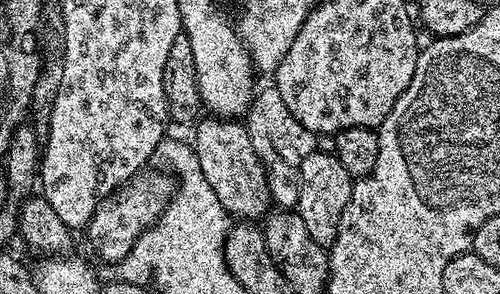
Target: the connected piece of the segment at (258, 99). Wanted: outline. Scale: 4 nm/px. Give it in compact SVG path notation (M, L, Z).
M276 87L262 88L252 97L252 105L246 113L246 127L250 142L268 175L272 204L280 210L292 210L298 202L302 162L306 162L311 152L317 151L317 137L306 130L306 126L302 126L302 122L298 122L290 110L286 110L286 102L282 102L282 94L278 94Z

